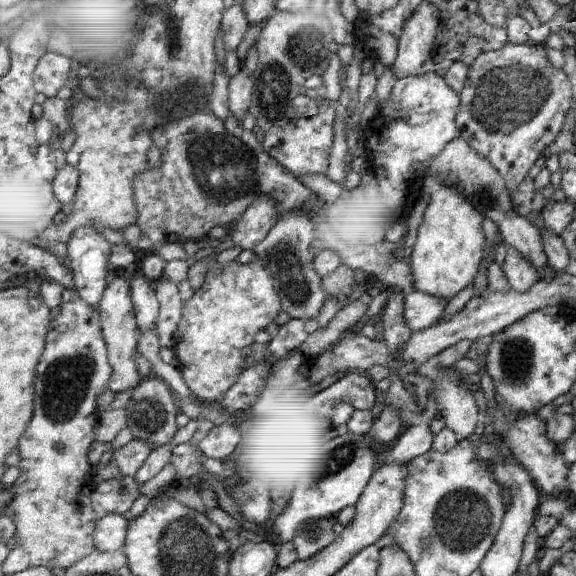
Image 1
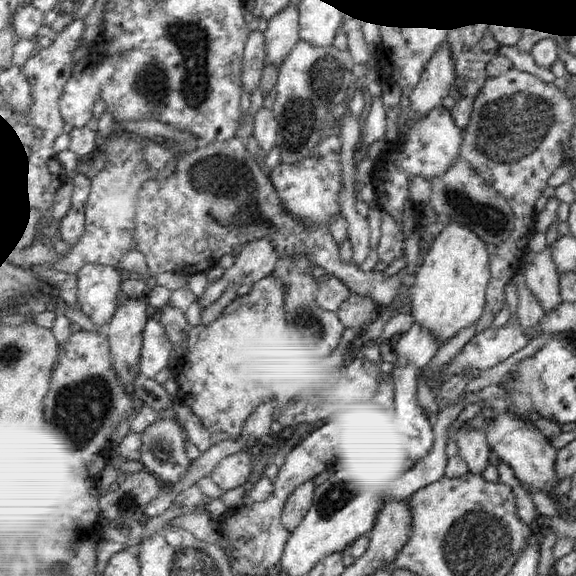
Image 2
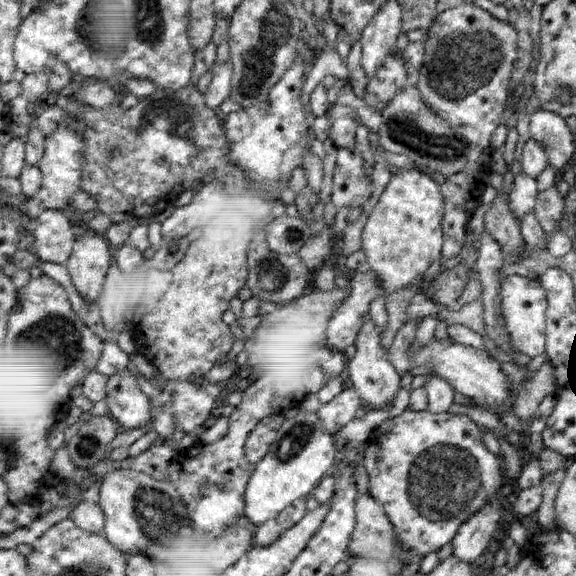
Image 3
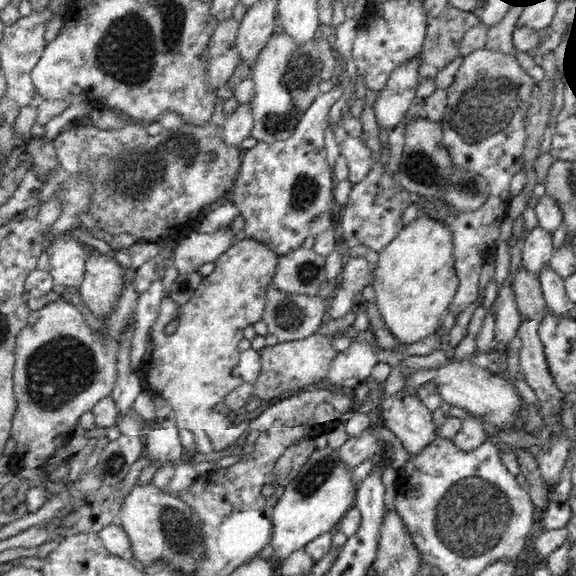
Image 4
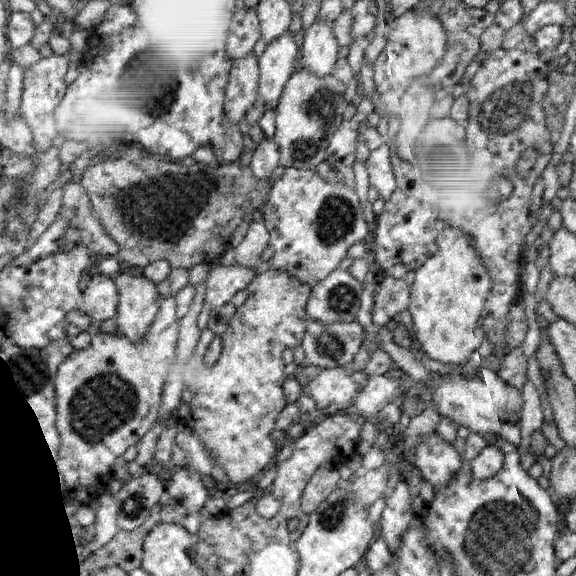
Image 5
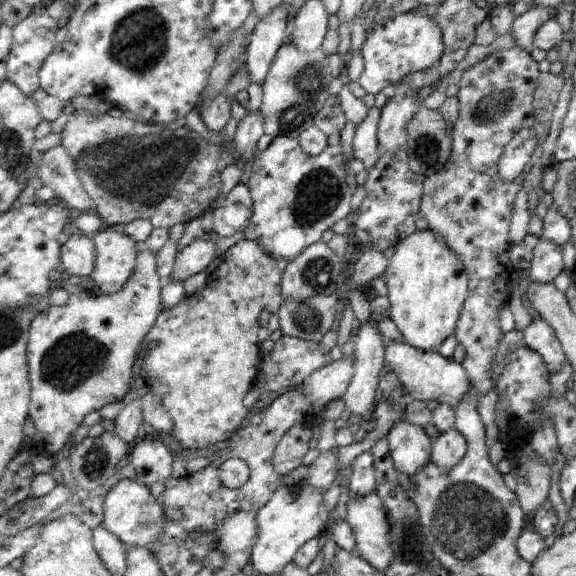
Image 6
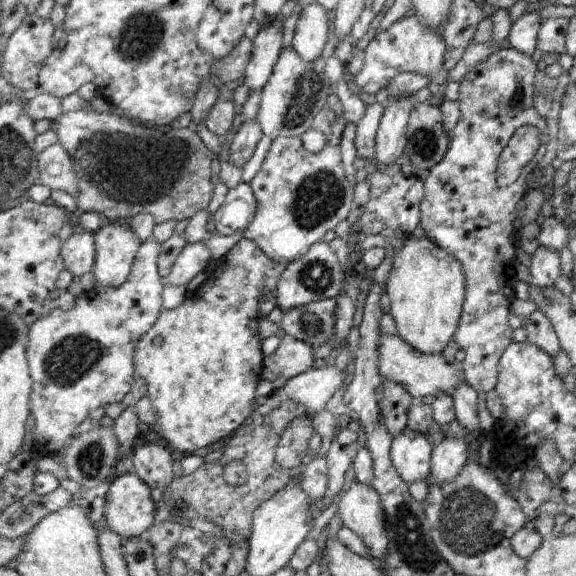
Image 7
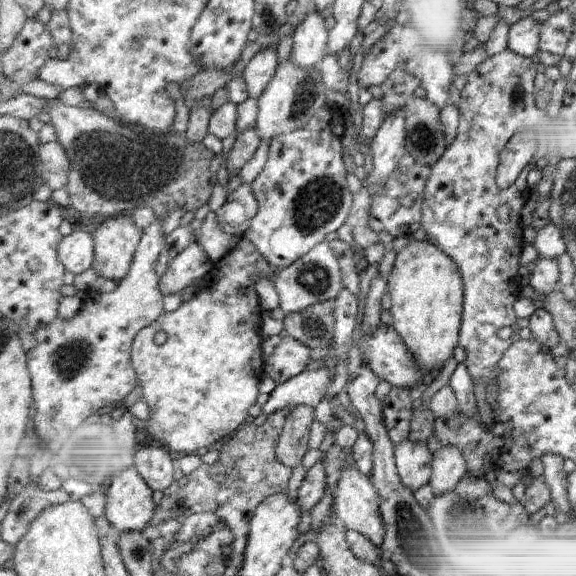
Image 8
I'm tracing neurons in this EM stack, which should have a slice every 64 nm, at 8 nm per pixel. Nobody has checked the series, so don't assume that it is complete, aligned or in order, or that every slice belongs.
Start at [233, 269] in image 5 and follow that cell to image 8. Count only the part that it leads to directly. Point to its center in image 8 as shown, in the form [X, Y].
[194, 263]

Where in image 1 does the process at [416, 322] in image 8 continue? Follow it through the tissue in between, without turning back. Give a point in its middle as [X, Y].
[450, 245]

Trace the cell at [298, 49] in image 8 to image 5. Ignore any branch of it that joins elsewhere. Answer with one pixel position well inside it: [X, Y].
[320, 49]

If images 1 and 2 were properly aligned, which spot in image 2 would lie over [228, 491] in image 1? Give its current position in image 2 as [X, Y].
[239, 522]

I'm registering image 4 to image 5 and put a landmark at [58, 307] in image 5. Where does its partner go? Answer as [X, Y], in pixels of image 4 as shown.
[23, 267]

